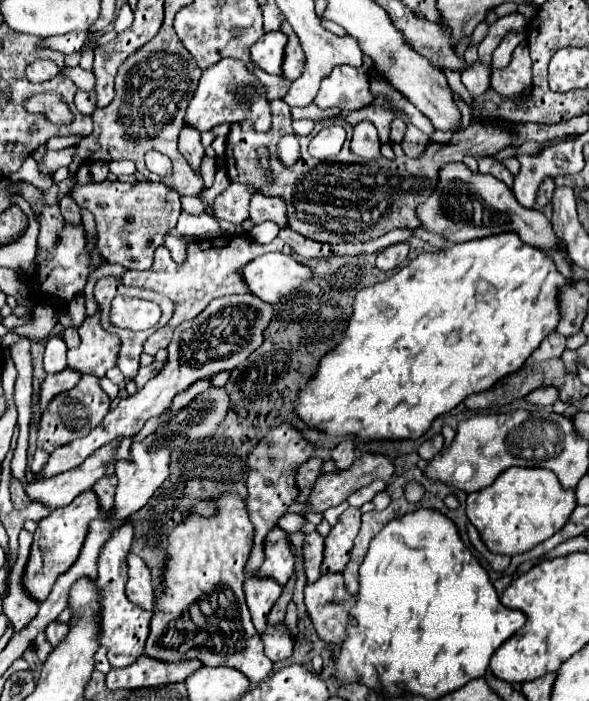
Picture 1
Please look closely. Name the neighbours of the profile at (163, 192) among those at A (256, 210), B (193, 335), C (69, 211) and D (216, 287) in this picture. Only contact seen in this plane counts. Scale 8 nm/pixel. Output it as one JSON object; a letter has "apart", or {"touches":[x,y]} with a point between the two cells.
{"A":"apart","B":"apart","C":{"touches":[73,200]},"D":{"touches":[150,265]}}

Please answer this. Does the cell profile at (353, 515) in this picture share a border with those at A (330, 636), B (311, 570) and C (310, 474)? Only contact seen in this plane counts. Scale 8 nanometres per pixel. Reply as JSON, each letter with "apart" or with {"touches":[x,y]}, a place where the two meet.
{"A":{"touches":[332,572]},"B":{"touches":[322,556]},"C":"apart"}

